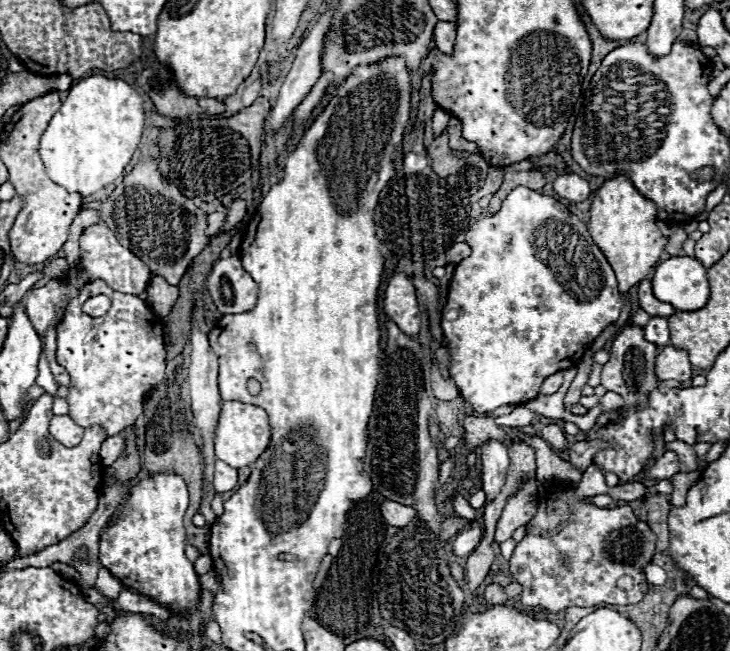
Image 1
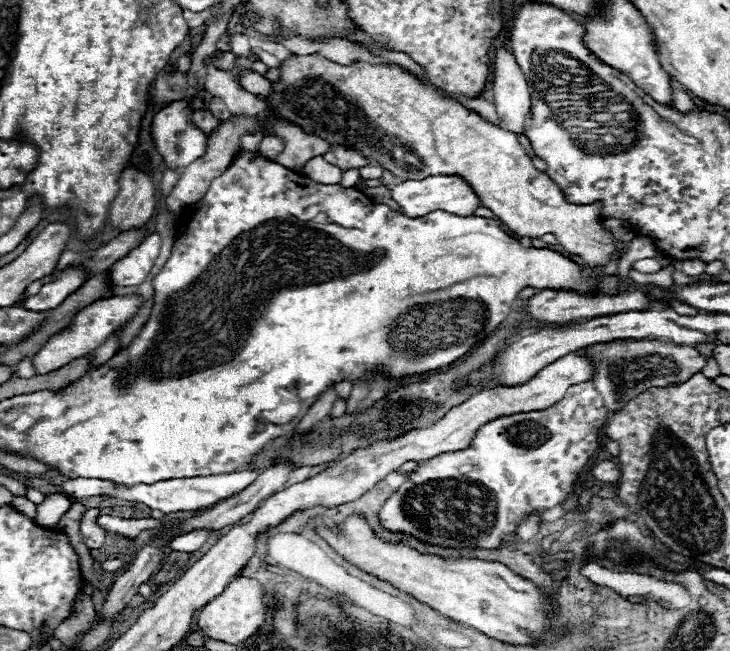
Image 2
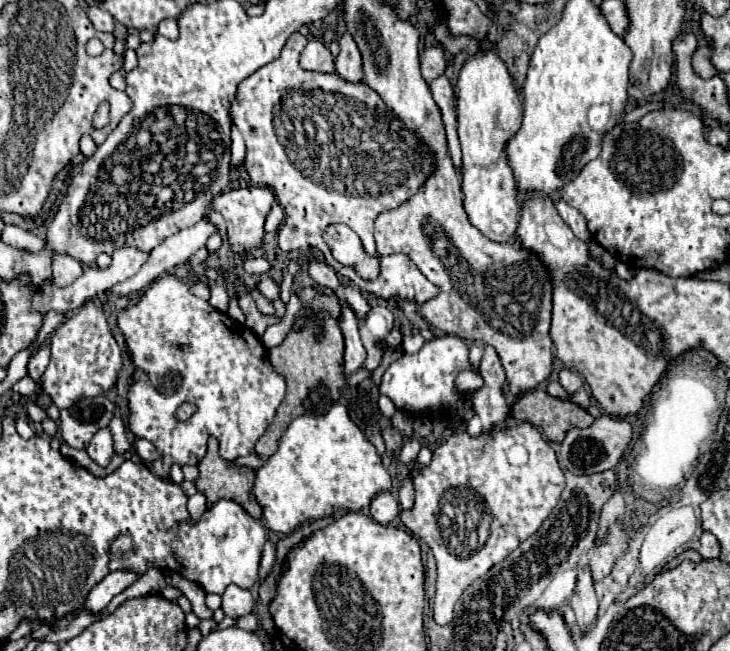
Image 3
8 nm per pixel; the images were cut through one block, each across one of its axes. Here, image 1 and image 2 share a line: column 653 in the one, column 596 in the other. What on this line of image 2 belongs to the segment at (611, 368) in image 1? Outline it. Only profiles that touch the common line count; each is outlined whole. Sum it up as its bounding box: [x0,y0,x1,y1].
[576,340,706,412]

